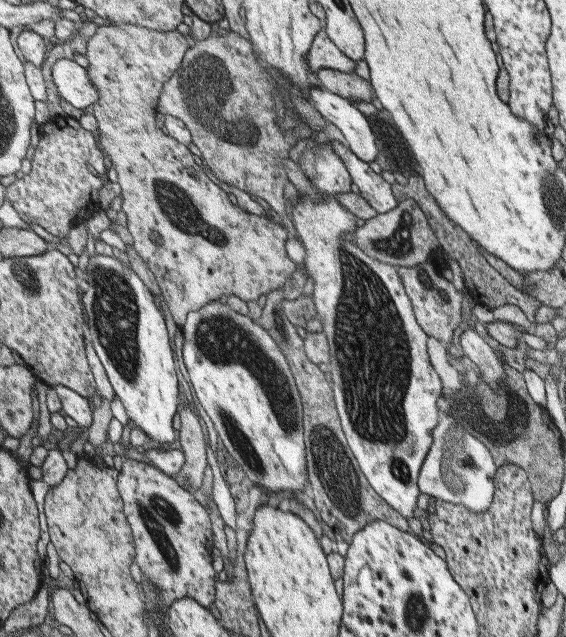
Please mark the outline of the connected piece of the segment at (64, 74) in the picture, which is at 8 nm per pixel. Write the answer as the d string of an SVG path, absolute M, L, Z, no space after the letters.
M59 59L53 67L53 79L60 97L72 107L96 105L97 90L88 79L87 70L73 60Z

